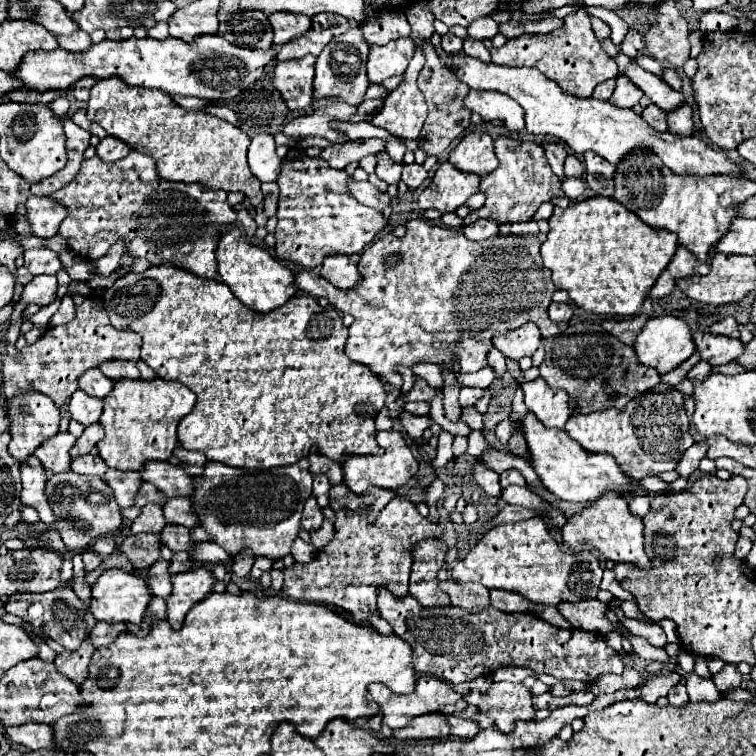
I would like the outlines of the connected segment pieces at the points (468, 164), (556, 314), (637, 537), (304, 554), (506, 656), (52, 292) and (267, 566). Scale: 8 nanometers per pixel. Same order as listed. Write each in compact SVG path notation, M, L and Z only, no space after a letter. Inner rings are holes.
M469 132L451 152L449 162L461 172L487 176L497 166L491 136L487 132Z
M551 302L551 306L549 306L549 318L551 318L553 322L557 322L557 324L559 324L559 322L569 322L571 316L573 316L573 310L571 310L569 304Z
M607 492L605 496L595 500L589 508L571 516L569 522L565 524L565 528L561 530L561 534L563 534L565 546L573 552L579 552L585 546L591 546L615 564L629 562L629 564L639 566L641 570L651 568L649 556L643 550L643 522L641 522L641 518L635 518L629 512L629 506L627 506L625 498L615 494L615 492L611 492L611 494Z
M297 538L295 544L293 544L291 554L297 562L311 562L311 558L315 558L315 554L317 554L317 548L313 544L307 544L301 538Z
M379 590L379 614L393 626L395 634L403 638L411 650L415 650L415 670L419 674L431 674L435 678L443 678L445 682L459 684L467 680L475 680L485 674L493 674L495 670L503 666L521 666L531 668L537 674L551 674L559 680L581 680L591 686L599 676L603 674L621 674L623 672L623 660L621 656L607 646L605 638L595 632L585 632L579 628L557 628L549 622L543 622L541 618L533 614L507 614L499 612L495 608L483 608L477 612L469 612L455 606L443 606L443 608L425 608L415 602L415 598L395 598L389 590Z
M35 276L23 290L23 298L15 305L10 318L9 327L12 326L22 314L27 304L39 304L39 306L49 306L51 302L57 300L57 278L55 276Z
M257 558L257 560L255 560L255 566L253 566L253 570L251 570L251 578L257 580L263 572L269 572L269 570L271 570L271 564L273 564L273 562L271 562L269 558Z

